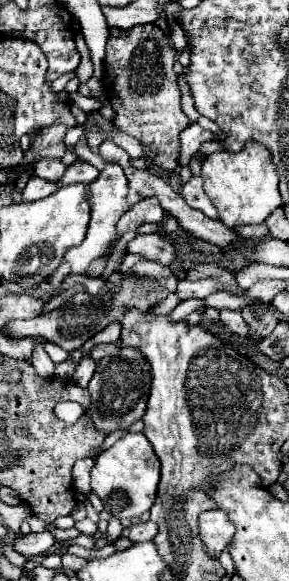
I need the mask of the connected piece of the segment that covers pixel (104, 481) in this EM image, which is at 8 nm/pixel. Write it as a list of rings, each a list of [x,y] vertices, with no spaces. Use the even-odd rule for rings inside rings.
[[[124,433],[110,449],[102,451],[92,467],[92,491],[104,503],[104,511],[118,519],[134,519],[150,511],[156,503],[156,489],[160,481],[160,461],[144,433]]]

